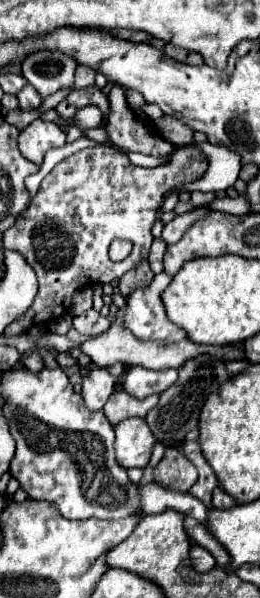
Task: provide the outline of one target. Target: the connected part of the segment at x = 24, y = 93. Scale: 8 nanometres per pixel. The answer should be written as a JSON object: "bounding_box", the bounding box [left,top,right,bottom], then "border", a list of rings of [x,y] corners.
{"bounding_box":[17,84,41,110],"border":[[[31,84],[23,86],[23,90],[17,94],[17,98],[19,98],[21,110],[33,110],[41,104],[41,96],[35,92],[35,88],[31,88]]]}

